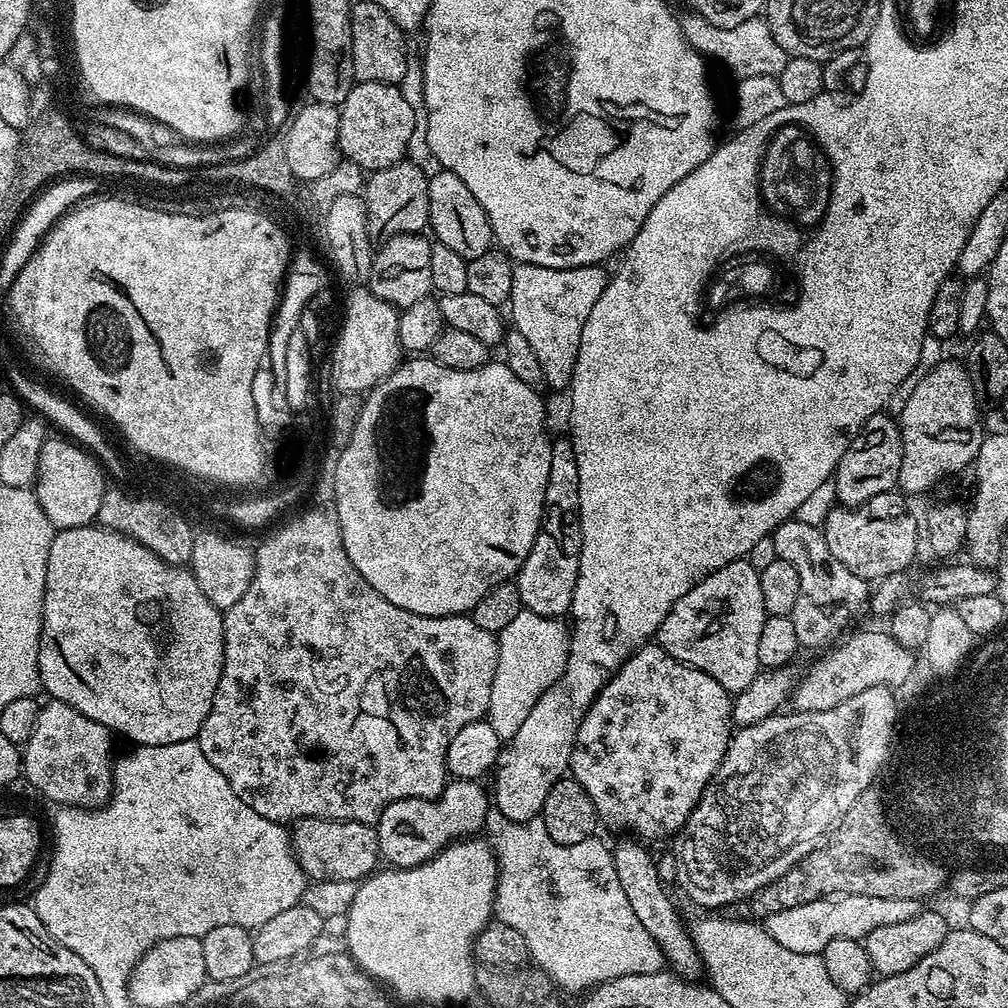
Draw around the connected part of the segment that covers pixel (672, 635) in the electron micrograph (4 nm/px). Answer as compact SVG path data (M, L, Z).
M747 559L735 560L722 566L722 570L714 570L714 574L700 580L686 594L682 594L682 598L674 602L660 623L655 639L675 660L710 674L710 678L714 678L728 693L735 694L746 690L746 686L750 686L750 682L754 682L756 675L762 671L758 662L758 638L762 634L765 615L759 571L748 564Z

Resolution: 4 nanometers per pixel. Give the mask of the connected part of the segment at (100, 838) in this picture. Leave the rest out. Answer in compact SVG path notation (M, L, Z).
M196 740L174 742L166 746L136 746L133 752L125 754L121 760L115 761L112 769L112 796L103 808L69 808L61 807L56 816L56 849L52 852L52 861L48 864L48 873L36 892L34 907L42 926L66 950L74 950L86 966L94 966L98 970L106 968L122 968L122 952L141 952L143 956L160 940L180 935L203 936L214 926L232 925L255 930L263 926L270 918L282 914L282 910L290 910L290 906L301 903L304 899L306 877L296 861L296 854L290 839L290 832L285 825L270 822L270 818L262 818L234 790L230 790L230 782L222 778L220 771L202 754Z

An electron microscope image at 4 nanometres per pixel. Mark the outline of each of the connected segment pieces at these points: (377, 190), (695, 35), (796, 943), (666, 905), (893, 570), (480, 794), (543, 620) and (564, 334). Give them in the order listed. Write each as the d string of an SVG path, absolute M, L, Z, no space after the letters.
M410 159L399 160L394 166L371 173L362 189L364 209L368 215L368 230L373 237L387 238L406 234L423 233L429 227L430 194L428 175Z
M691 10L685 11L685 16L679 17L680 29L684 37L690 42L690 46L701 56L709 61L717 60L724 68L733 72L733 77L742 76L775 76L785 68L789 58L787 52L782 50L774 40L774 34L770 34L770 26L767 19L757 18L742 22L742 26L733 28L719 28L706 18Z
M834 896L806 902L806 906L790 906L790 910L778 910L776 914L763 917L762 926L770 938L778 942L778 946L786 946L786 950L794 950L794 954L820 954L826 946L830 946L830 942L834 942L834 938L863 941L870 930L878 930L878 926L894 926L894 922L906 922L921 910L921 901L910 898Z
M624 838L617 848L611 849L614 874L618 878L618 886L622 886L622 894L626 894L626 902L630 902L630 910L634 910L638 922L646 926L646 934L654 938L660 949L664 952L667 967L680 979L689 982L699 981L704 972L704 962L700 953L696 951L689 929L684 928L672 900L668 897L666 889L660 885L660 872L652 861L652 856L647 852L643 843L632 838Z
M891 491L878 494L878 498L870 498L870 502L857 508L835 506L824 520L822 531L826 538L826 546L830 546L830 554L834 554L834 558L838 558L838 562L842 562L846 570L858 574L858 578L879 582L887 576L903 573L903 568L916 556L916 520L912 516L896 516L896 496L897 493Z
M453 779L445 783L442 794L435 800L423 800L422 798L402 798L398 802L390 802L386 810L382 810L379 820L374 827L380 855L391 867L415 868L422 862L434 859L442 849L449 844L455 844L457 840L472 838L477 835L480 827L485 827L490 816L490 796L484 793L483 783L475 780Z
M525 610L518 614L518 618L514 618L514 622L510 622L510 626L506 626L506 630L499 632L498 666L494 670L494 686L490 686L486 719L490 726L494 726L501 741L511 741L512 736L518 734L522 722L526 722L526 714L534 710L534 702L538 702L538 698L542 698L542 694L550 690L550 686L554 686L554 682L558 682L558 678L564 673L570 639L569 625L564 623L563 619Z
M598 264L581 268L515 265L514 286L510 286L508 299L512 320L516 323L513 325L534 349L547 387L567 389L571 385L578 346L582 342L582 328L586 326L586 318L590 318L590 310L594 310L594 302L602 298L602 290L606 290L609 279Z

